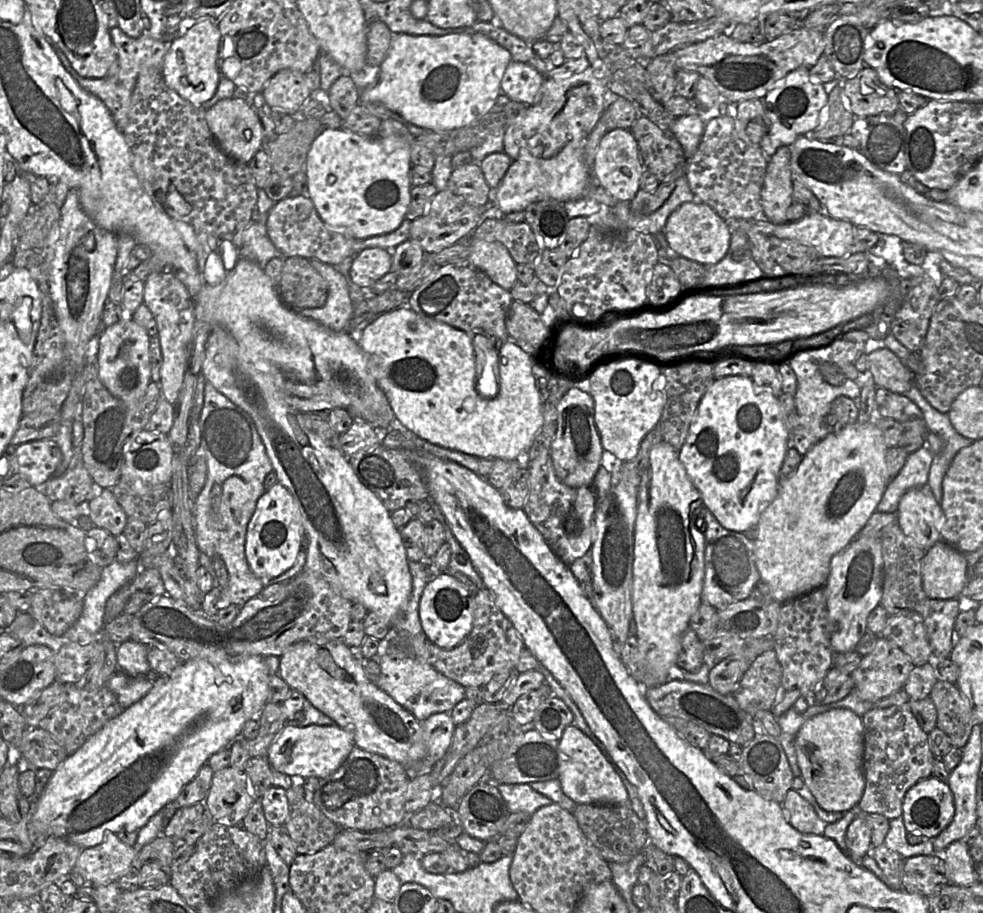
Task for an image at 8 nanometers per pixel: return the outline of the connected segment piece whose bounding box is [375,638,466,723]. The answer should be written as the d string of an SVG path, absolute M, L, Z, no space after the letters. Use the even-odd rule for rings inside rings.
M390 638L380 641L379 652L375 658L378 659L380 666L380 677L375 685L421 723L433 714L450 712L458 702L466 698L465 688L462 685L413 656L407 649L392 644Z

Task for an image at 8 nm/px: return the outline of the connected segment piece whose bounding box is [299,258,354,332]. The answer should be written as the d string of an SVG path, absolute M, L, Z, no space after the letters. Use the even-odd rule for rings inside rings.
M315 258L308 260L327 282L328 297L322 307L302 309L299 310L299 313L335 332L348 332L349 322L354 313L354 303L346 278L330 264Z

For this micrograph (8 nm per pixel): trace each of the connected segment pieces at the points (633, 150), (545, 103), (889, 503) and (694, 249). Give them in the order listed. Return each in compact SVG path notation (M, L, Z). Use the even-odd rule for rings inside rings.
M617 128L601 139L592 164L592 178L618 202L631 201L640 190L644 164L638 143L630 129Z
M590 66L565 79L547 77L542 85L540 102L527 106L507 126L503 139L504 152L514 161L521 147L526 147L532 156L547 159L570 143L584 143L606 107L618 98L620 96L610 92L605 81L596 77Z
M926 445L911 452L900 472L888 483L876 511L896 513L900 499L907 491L925 487L932 459Z
M694 201L682 204L671 213L664 227L663 237L673 254L702 265L711 265L718 263L727 254L731 232L728 223L709 205Z

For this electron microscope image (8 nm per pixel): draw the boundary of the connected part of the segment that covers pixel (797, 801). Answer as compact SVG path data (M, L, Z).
M790 789L787 792L782 808L788 822L797 831L804 834L823 834L827 824L818 818L814 808L798 791Z

